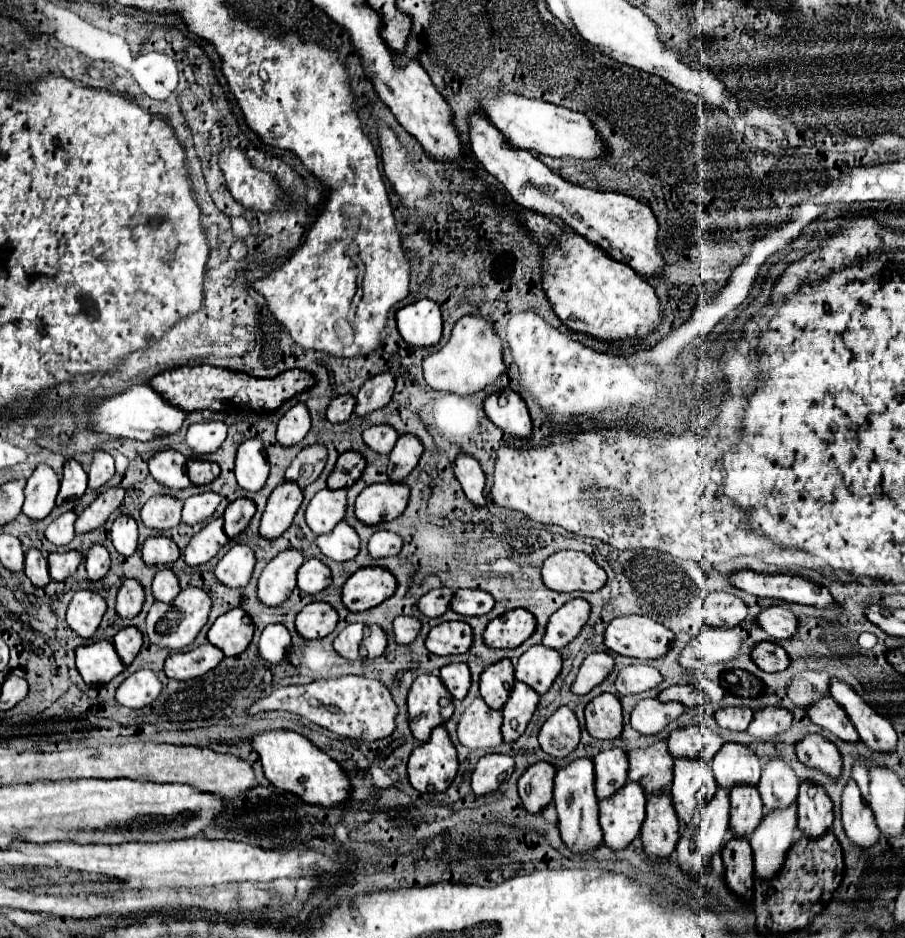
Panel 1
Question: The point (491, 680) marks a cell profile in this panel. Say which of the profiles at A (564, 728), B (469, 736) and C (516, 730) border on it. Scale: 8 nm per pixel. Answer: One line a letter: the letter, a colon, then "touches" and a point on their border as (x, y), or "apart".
A: apart
B: touches (487, 704)
C: touches (509, 694)

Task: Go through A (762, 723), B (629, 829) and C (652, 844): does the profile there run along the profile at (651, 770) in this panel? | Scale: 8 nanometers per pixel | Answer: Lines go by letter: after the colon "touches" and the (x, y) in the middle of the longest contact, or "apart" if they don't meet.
A: apart
B: touches (639, 784)
C: touches (656, 791)

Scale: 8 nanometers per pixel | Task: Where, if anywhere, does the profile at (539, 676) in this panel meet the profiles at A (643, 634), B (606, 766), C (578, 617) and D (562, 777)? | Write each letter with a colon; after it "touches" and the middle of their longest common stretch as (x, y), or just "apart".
A: apart
B: apart
C: touches (549, 647)
D: apart

